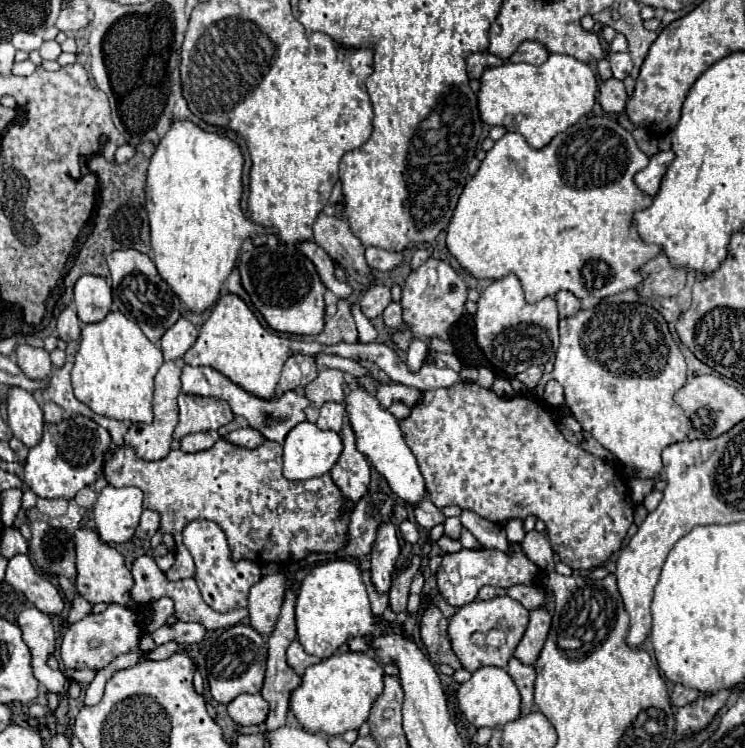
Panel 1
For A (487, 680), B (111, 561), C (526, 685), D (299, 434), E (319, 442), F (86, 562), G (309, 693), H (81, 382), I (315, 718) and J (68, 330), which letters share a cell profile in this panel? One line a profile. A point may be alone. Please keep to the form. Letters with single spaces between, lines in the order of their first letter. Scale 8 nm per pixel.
A
B F
C
D E
G I
H
J

